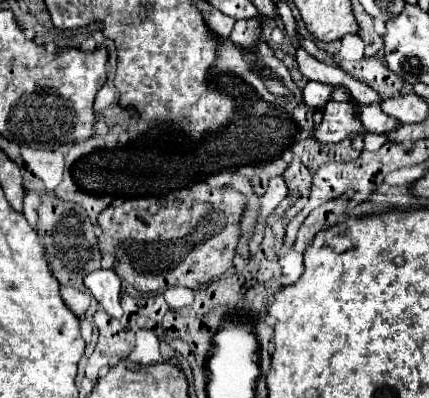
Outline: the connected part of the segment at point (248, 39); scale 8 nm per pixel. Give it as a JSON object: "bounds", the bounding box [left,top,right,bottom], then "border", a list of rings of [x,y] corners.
{"bounds":[230,20,260,46],"border":[[[254,20],[236,22],[230,34],[230,38],[242,46],[254,46],[258,42],[258,36],[260,36],[260,28],[258,28],[258,22]]]}

